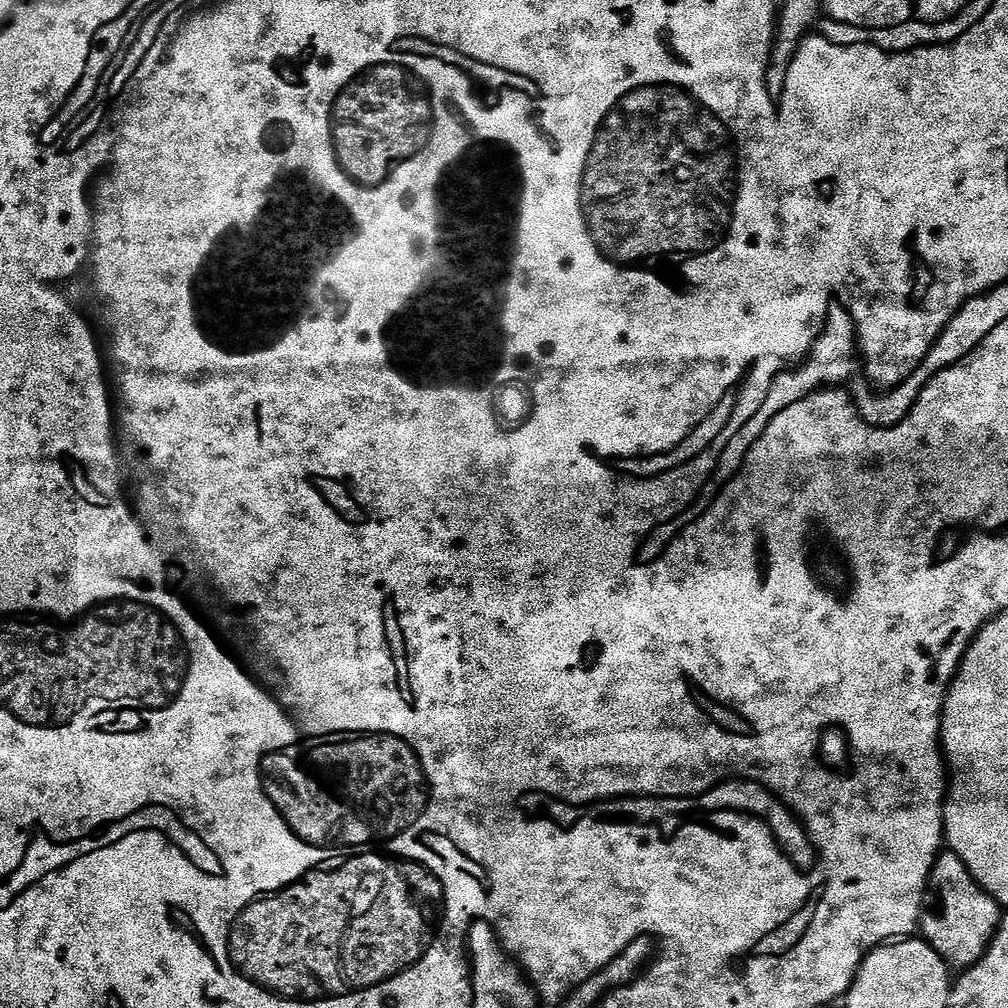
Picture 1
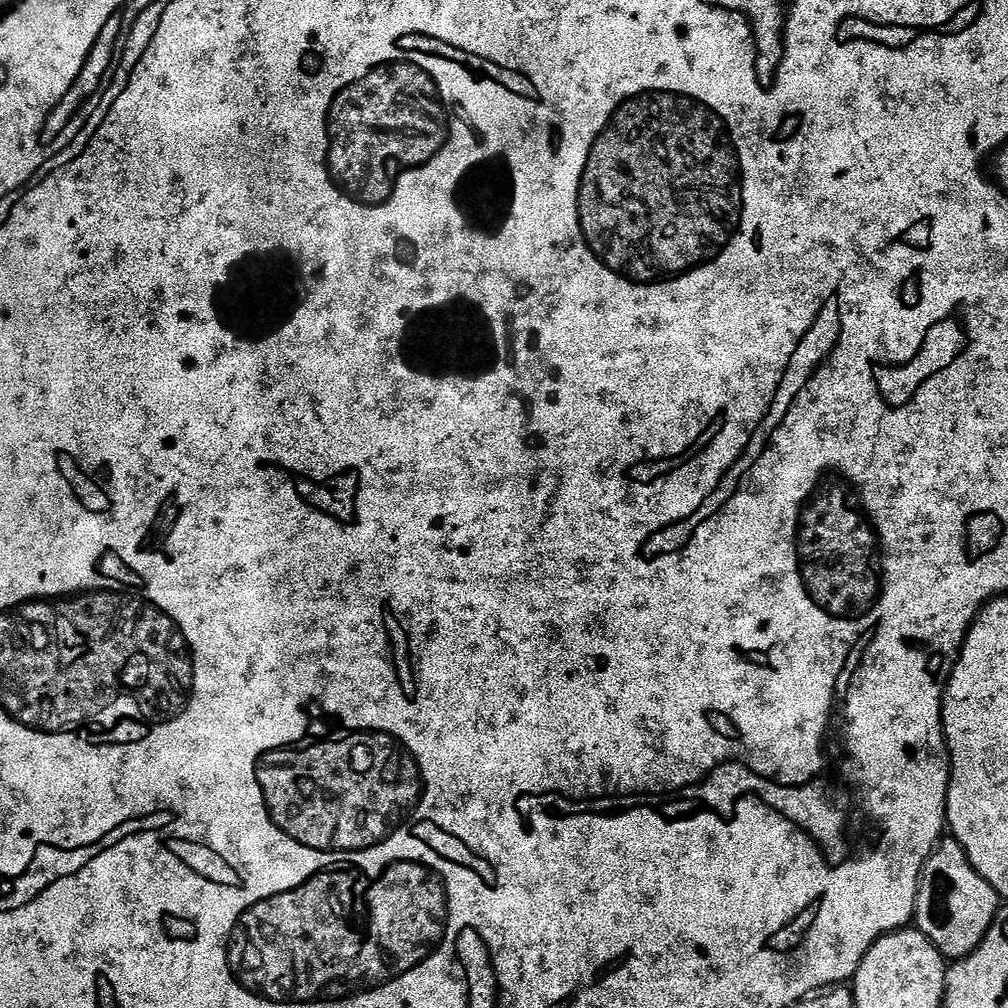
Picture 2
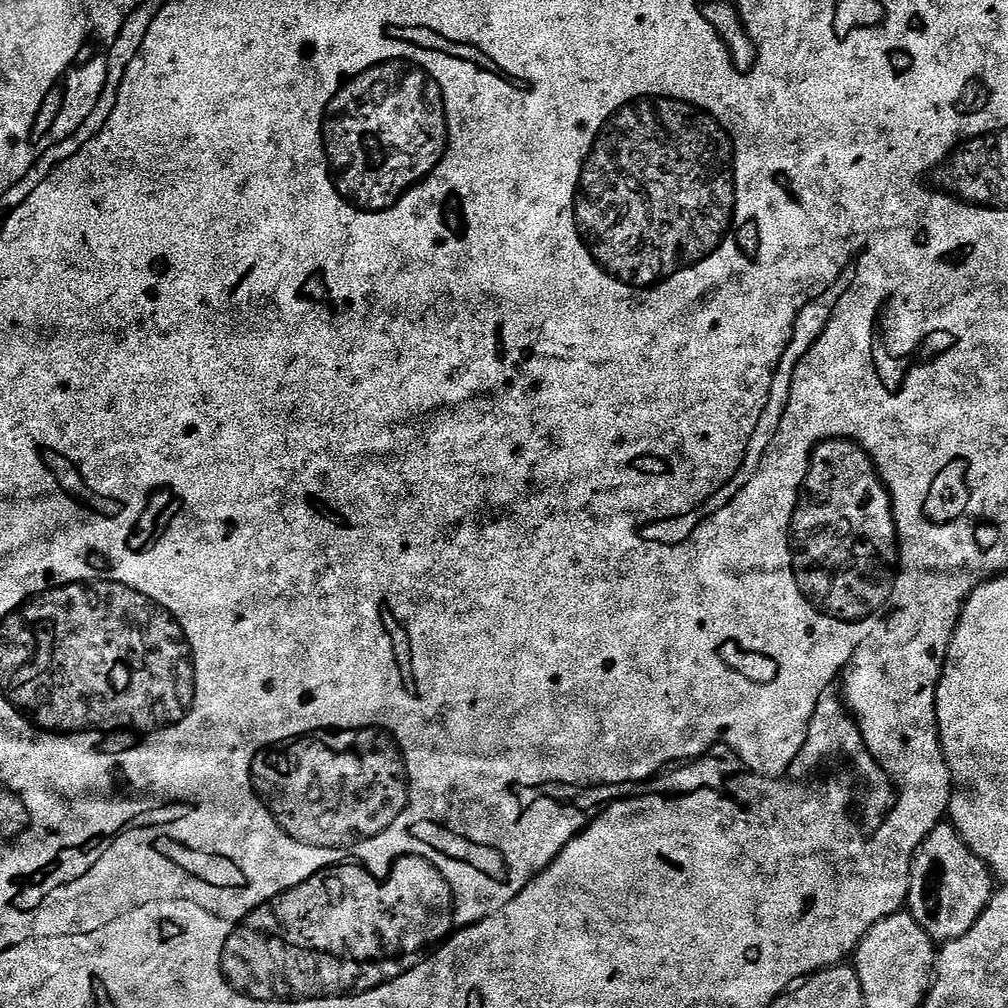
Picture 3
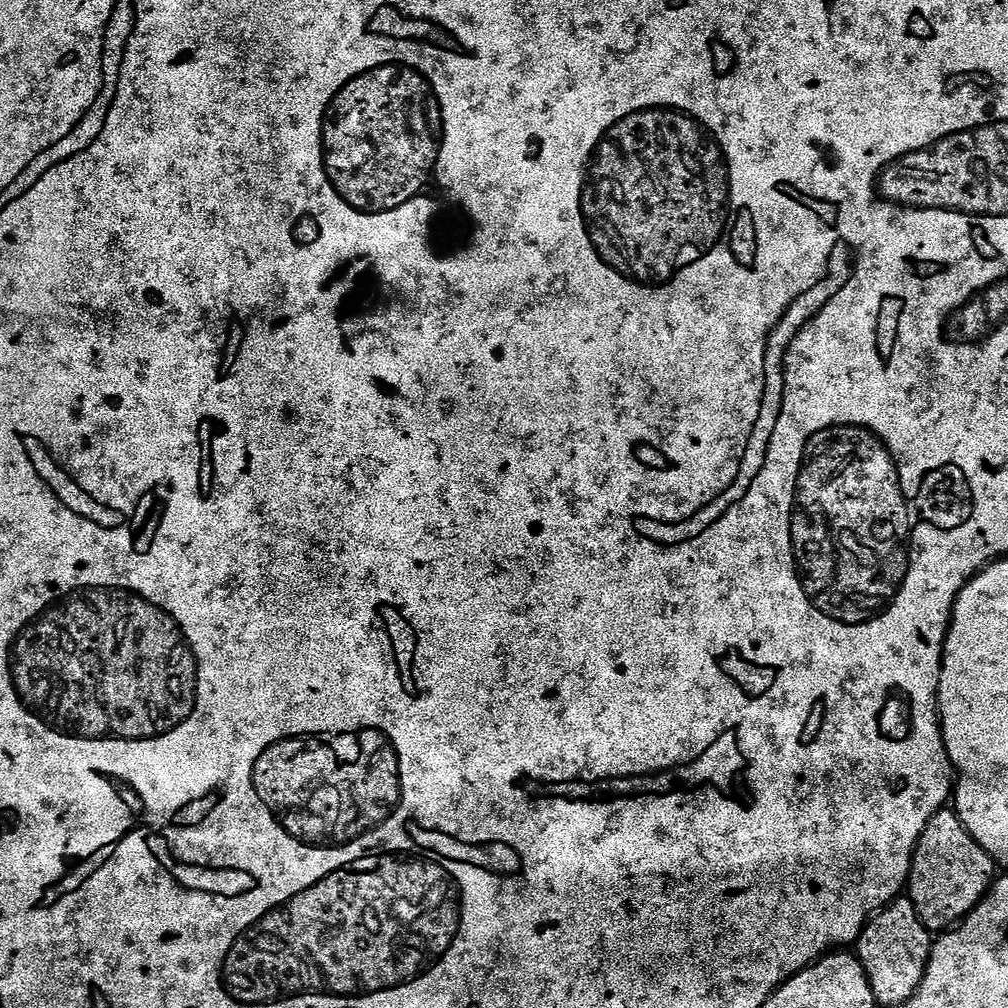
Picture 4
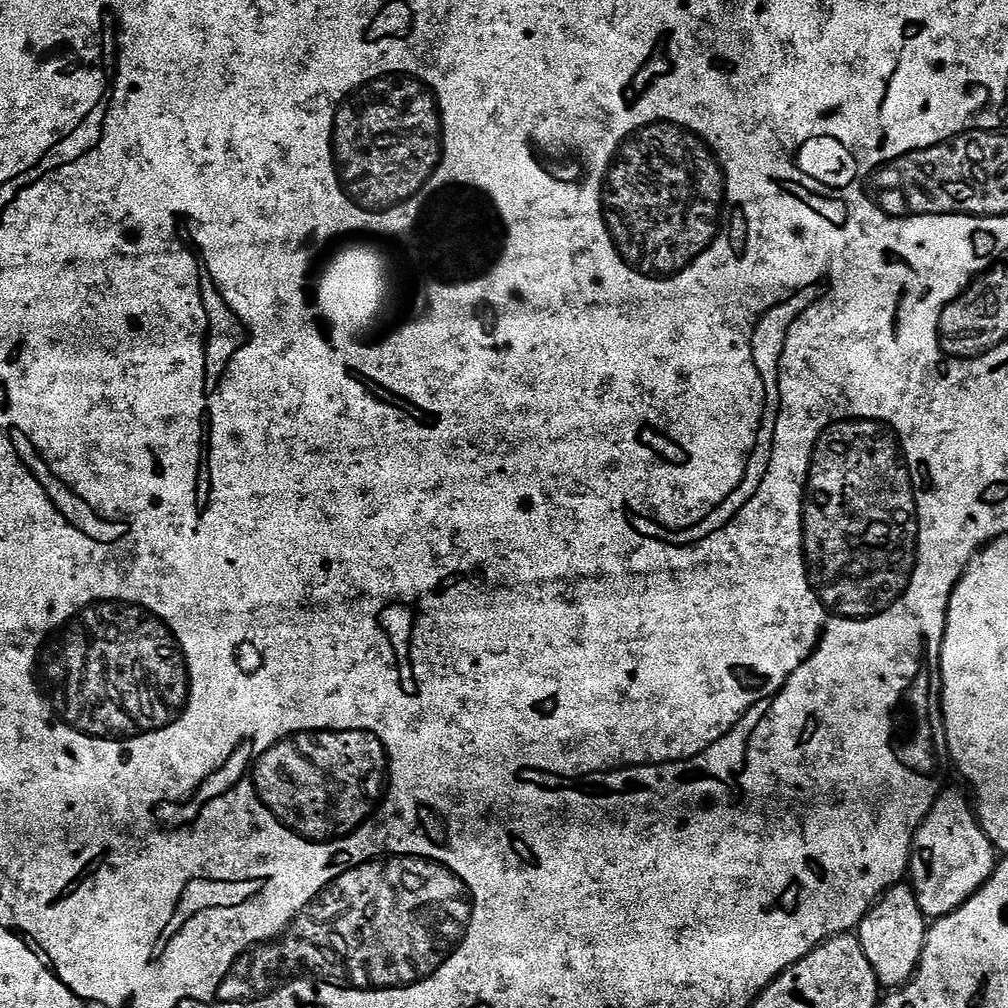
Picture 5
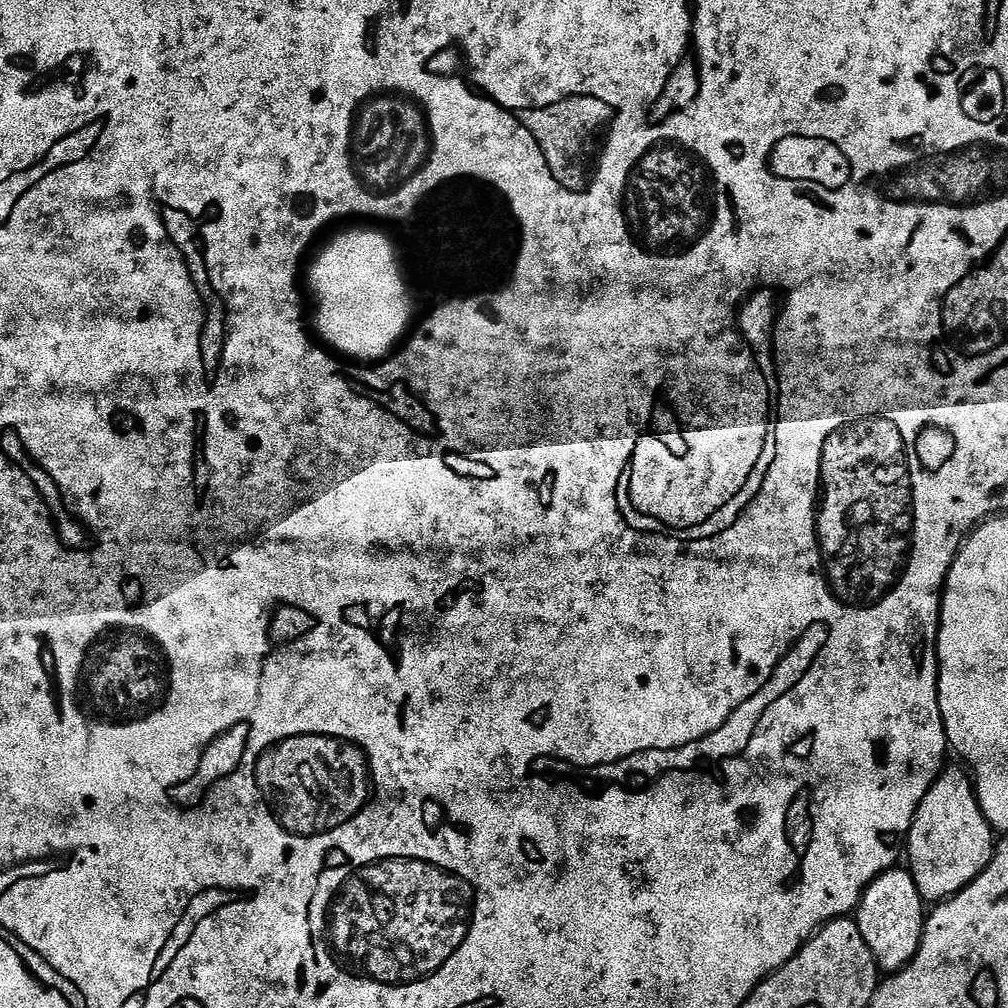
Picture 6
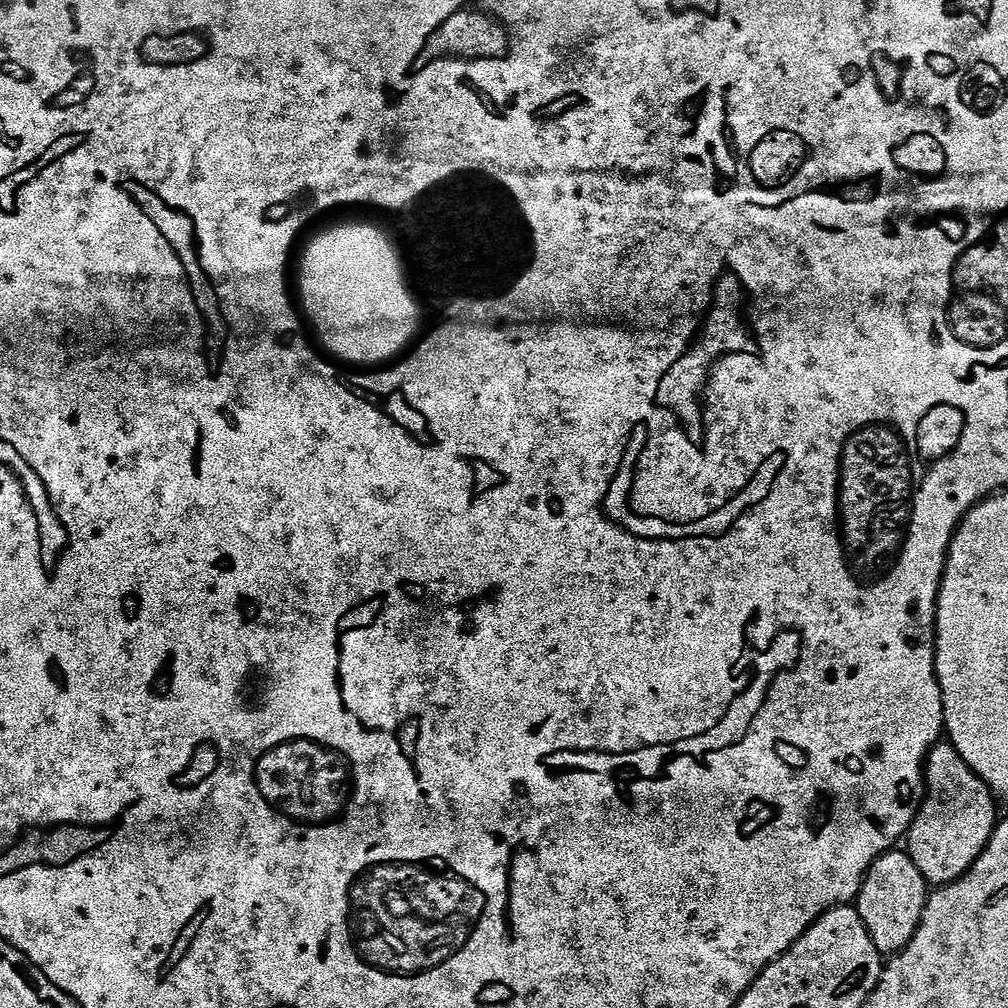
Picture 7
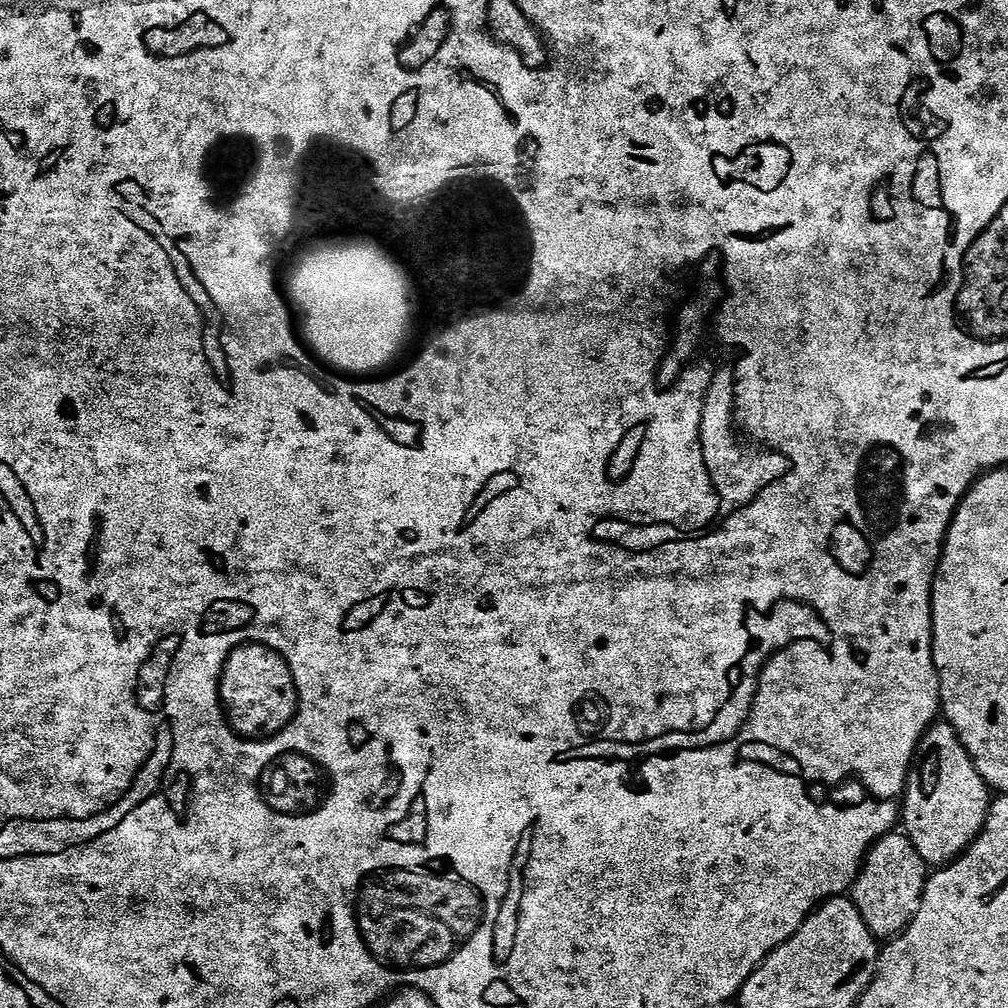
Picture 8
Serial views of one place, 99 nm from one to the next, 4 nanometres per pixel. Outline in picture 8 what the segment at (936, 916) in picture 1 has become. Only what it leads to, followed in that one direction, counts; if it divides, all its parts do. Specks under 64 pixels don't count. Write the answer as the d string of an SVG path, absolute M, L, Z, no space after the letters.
M937 722L916 748L902 797L902 832L929 866L953 863L984 828L990 807L988 783L978 774L970 754L952 725Z

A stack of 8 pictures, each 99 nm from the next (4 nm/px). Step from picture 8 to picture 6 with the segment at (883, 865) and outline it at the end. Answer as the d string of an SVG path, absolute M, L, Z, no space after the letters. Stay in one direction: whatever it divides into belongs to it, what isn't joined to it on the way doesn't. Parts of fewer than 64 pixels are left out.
M897 866L883 872L865 890L860 906L854 913L854 919L862 938L866 938L866 946L870 946L876 959L876 967L881 973L901 972L915 958L920 948L926 919L926 902L920 896L911 871Z

